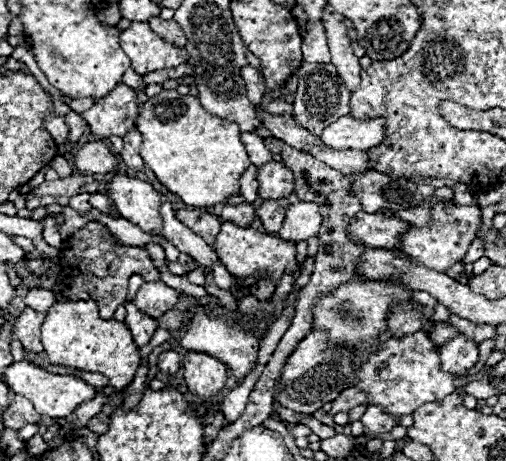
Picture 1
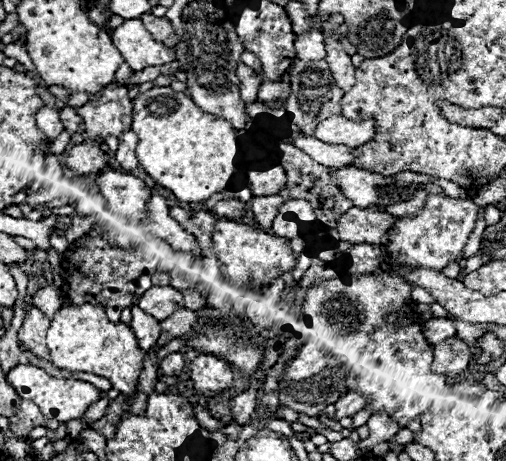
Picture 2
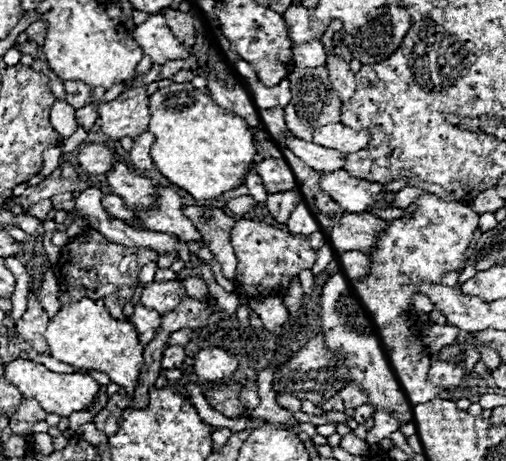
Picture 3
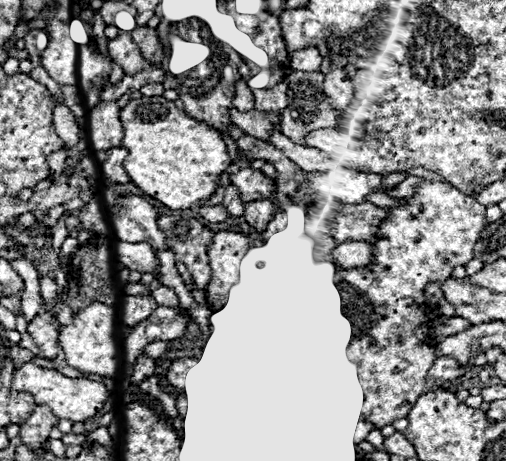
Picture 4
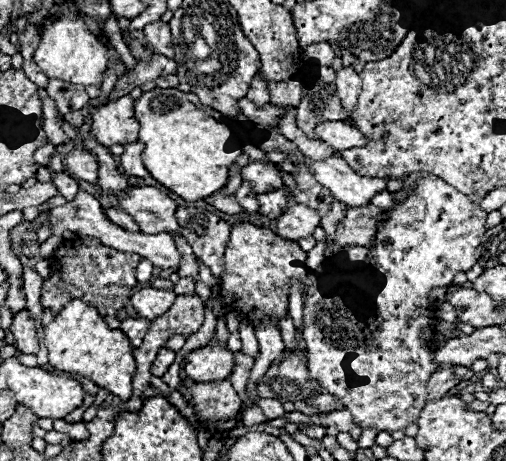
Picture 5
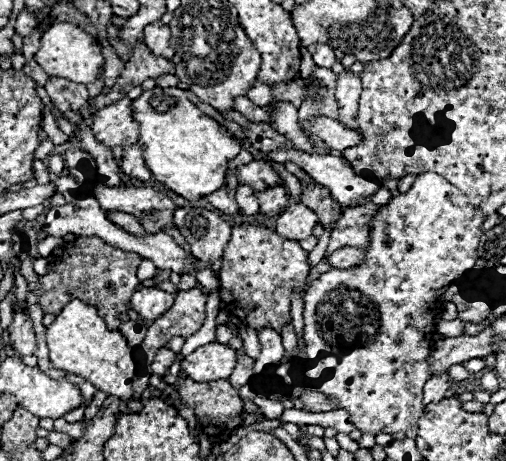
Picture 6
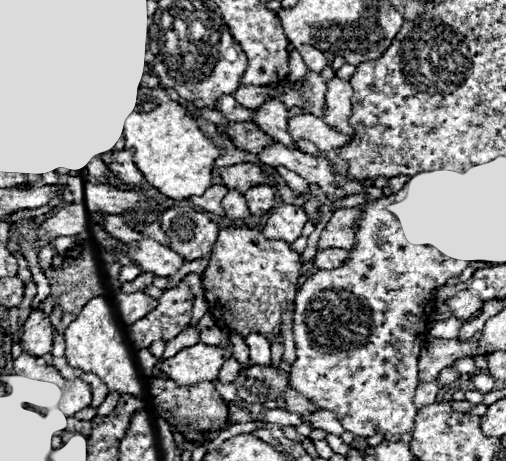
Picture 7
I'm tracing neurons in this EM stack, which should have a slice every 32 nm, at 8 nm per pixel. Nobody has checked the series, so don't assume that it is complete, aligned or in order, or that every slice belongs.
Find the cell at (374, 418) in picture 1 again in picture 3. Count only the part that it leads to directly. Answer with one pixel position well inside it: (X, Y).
(385, 425)

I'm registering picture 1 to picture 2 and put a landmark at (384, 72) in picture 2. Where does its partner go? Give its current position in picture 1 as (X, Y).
(390, 75)

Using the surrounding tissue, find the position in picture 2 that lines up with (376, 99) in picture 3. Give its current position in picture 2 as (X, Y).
(377, 93)

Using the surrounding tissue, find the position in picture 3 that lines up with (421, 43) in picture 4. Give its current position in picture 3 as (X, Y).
(419, 51)

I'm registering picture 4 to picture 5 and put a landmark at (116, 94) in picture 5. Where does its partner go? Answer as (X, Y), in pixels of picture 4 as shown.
(101, 101)

